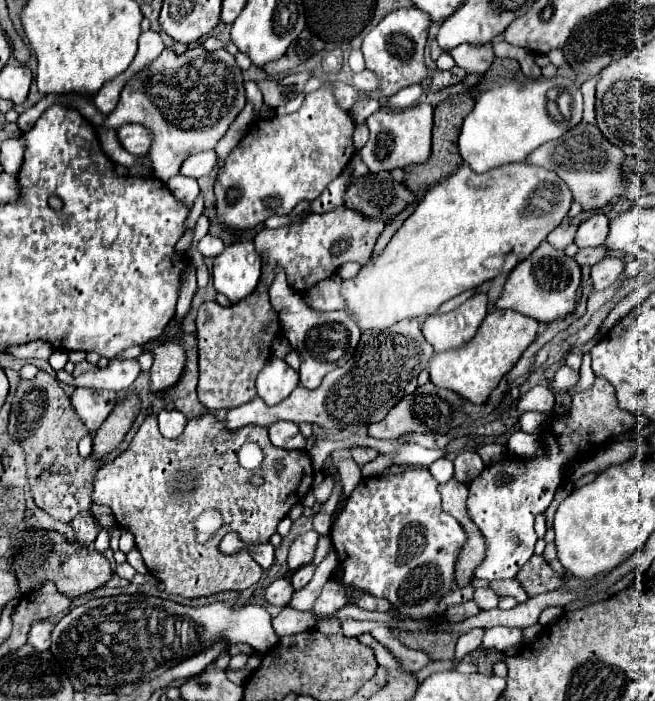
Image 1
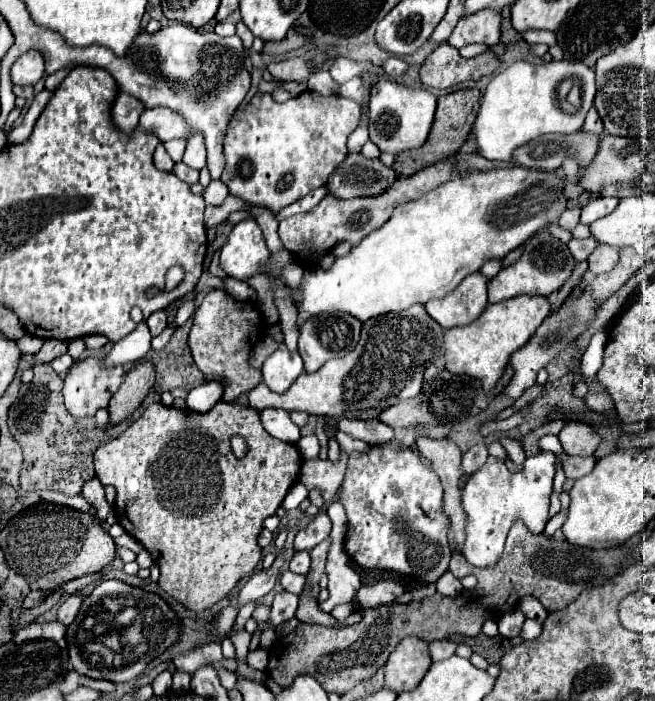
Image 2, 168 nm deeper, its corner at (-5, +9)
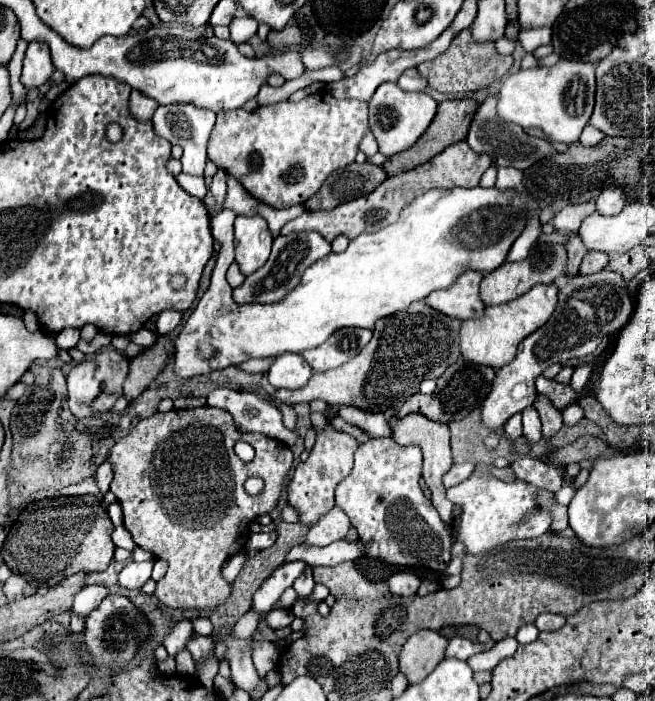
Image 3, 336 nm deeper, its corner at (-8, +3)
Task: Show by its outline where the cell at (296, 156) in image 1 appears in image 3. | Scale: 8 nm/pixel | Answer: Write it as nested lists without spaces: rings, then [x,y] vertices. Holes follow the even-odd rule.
[[[319,91],[301,99],[299,103],[281,101],[275,105],[261,105],[255,111],[233,109],[217,115],[207,155],[217,165],[229,171],[255,199],[275,209],[303,205],[323,185],[323,181],[339,167],[355,161],[359,141],[367,129],[367,103],[355,99],[335,99],[329,91]]]

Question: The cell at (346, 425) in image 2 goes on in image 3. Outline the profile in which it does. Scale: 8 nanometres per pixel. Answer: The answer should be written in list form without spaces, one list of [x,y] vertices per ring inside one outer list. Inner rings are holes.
[[[341,407],[339,409],[339,415],[359,427],[361,431],[365,431],[371,439],[377,439],[377,437],[391,437],[391,425],[389,421],[385,419],[383,413],[363,413],[361,409],[353,409],[353,407]]]

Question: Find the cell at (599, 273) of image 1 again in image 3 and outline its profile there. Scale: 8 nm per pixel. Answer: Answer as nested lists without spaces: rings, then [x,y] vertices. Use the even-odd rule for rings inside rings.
[[[591,251],[585,255],[579,273],[581,275],[591,275],[591,273],[599,273],[601,269],[605,269],[609,263],[609,255],[601,253],[601,251]]]

